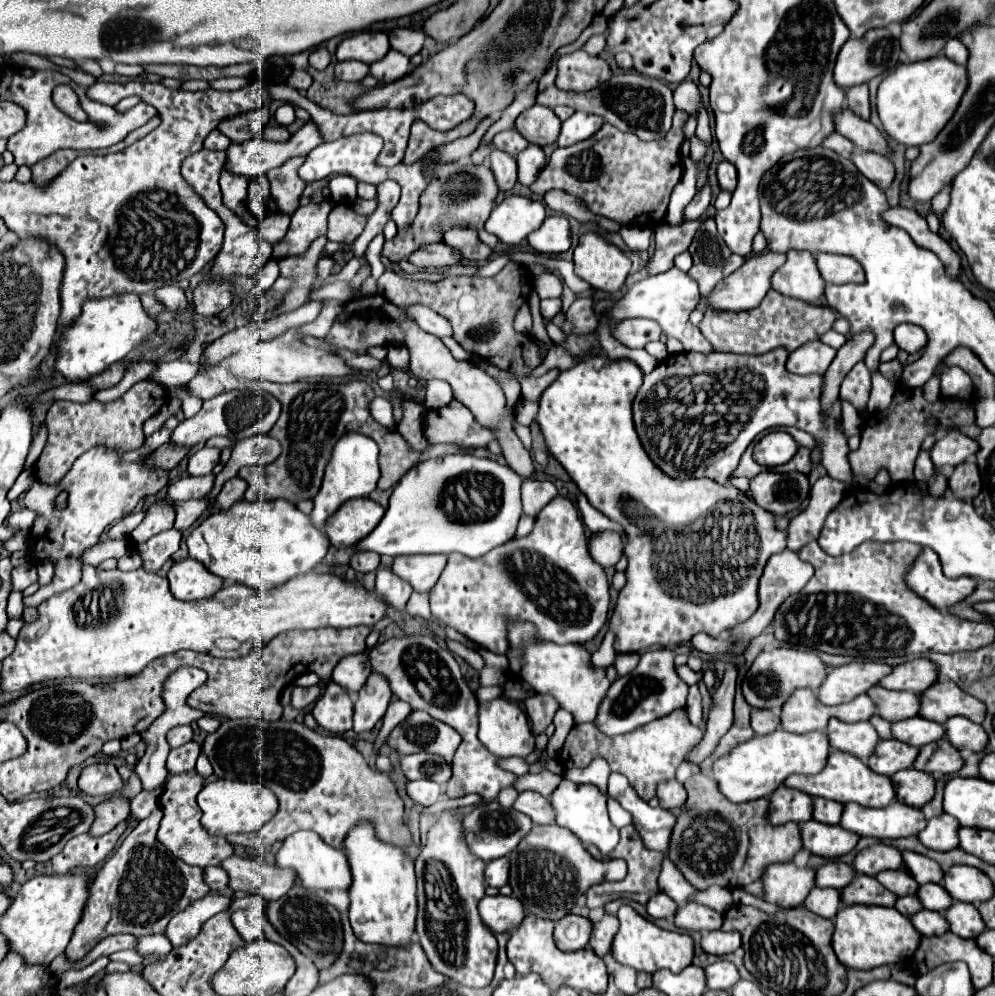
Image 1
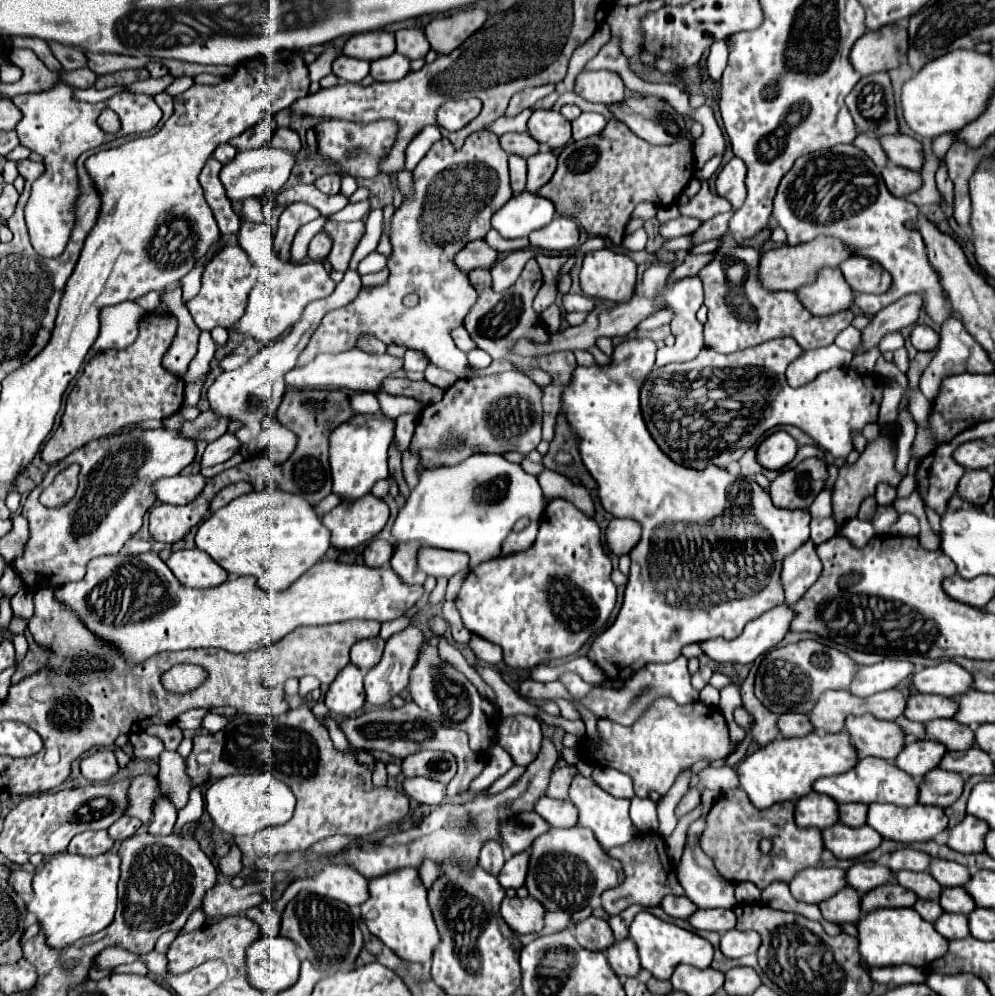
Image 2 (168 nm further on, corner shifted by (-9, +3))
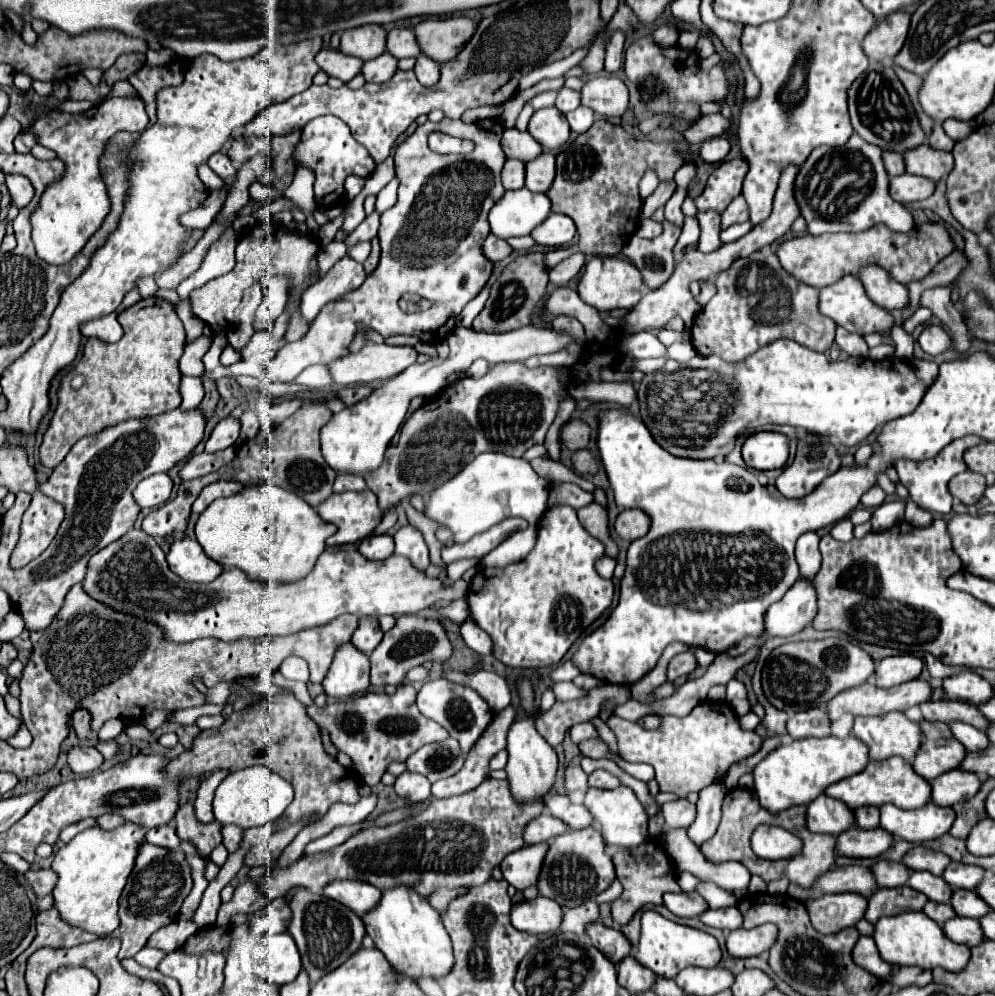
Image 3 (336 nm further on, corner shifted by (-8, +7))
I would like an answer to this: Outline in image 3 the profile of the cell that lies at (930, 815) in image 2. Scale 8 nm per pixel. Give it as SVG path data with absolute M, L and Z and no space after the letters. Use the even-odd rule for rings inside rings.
M928 803L914 811L896 809L896 805L880 807L880 827L910 843L938 839L940 835L950 831L954 819L956 813L952 807L938 807L934 803Z

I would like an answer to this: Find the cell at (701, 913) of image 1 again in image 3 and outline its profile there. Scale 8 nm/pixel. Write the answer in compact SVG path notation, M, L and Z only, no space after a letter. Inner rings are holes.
M736 907L708 909L700 915L700 921L708 927L716 927L716 929L722 929L722 931L734 931L734 929L742 927L742 915Z

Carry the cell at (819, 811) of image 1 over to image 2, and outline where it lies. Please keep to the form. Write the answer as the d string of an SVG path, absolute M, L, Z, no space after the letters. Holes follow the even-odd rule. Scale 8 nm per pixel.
M857 803L857 805L839 805L839 821L849 825L849 827L861 827L865 825L865 805Z

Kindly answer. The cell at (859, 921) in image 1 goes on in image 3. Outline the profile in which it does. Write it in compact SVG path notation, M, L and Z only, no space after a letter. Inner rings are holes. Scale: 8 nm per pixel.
M908 911L892 917L882 917L874 927L876 931L872 937L876 941L876 947L882 959L890 965L916 965L920 969L930 969L930 971L942 967L946 971L958 973L970 961L970 949L966 945L950 941L940 929L940 925L922 911Z

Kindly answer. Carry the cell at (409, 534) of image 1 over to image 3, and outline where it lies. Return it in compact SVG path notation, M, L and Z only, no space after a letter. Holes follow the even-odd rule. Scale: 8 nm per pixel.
M480 453L456 477L440 485L436 493L428 495L426 515L438 525L448 527L454 533L456 543L468 541L508 517L522 517L530 525L536 525L546 513L546 485L550 483L546 483L546 479L540 477L524 459L502 453Z

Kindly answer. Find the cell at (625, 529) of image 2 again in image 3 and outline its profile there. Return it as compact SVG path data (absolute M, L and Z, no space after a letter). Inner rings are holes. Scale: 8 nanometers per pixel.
M624 509L618 515L614 527L616 527L616 533L622 539L634 541L634 539L640 539L640 537L644 537L648 533L650 517L644 511L640 511L640 509Z

